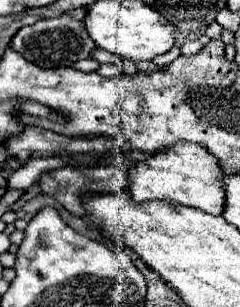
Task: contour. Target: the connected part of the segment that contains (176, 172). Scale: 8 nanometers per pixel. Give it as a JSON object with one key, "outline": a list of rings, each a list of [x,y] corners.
{"outline":[[[176,142],[172,148],[164,148],[162,152],[136,162],[136,166],[128,170],[130,194],[136,202],[168,200],[174,204],[204,210],[212,216],[220,216],[224,208],[224,190],[220,178],[222,170],[218,166],[218,160],[206,148],[188,142]]]}

